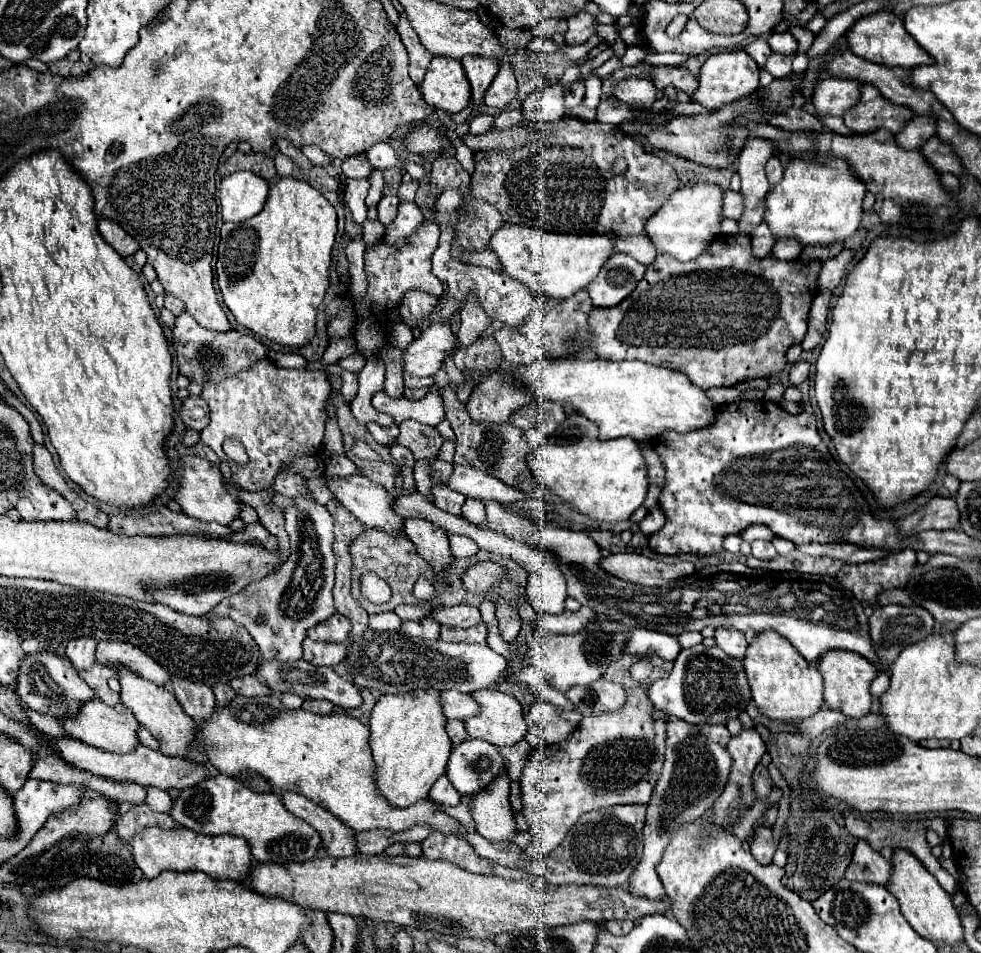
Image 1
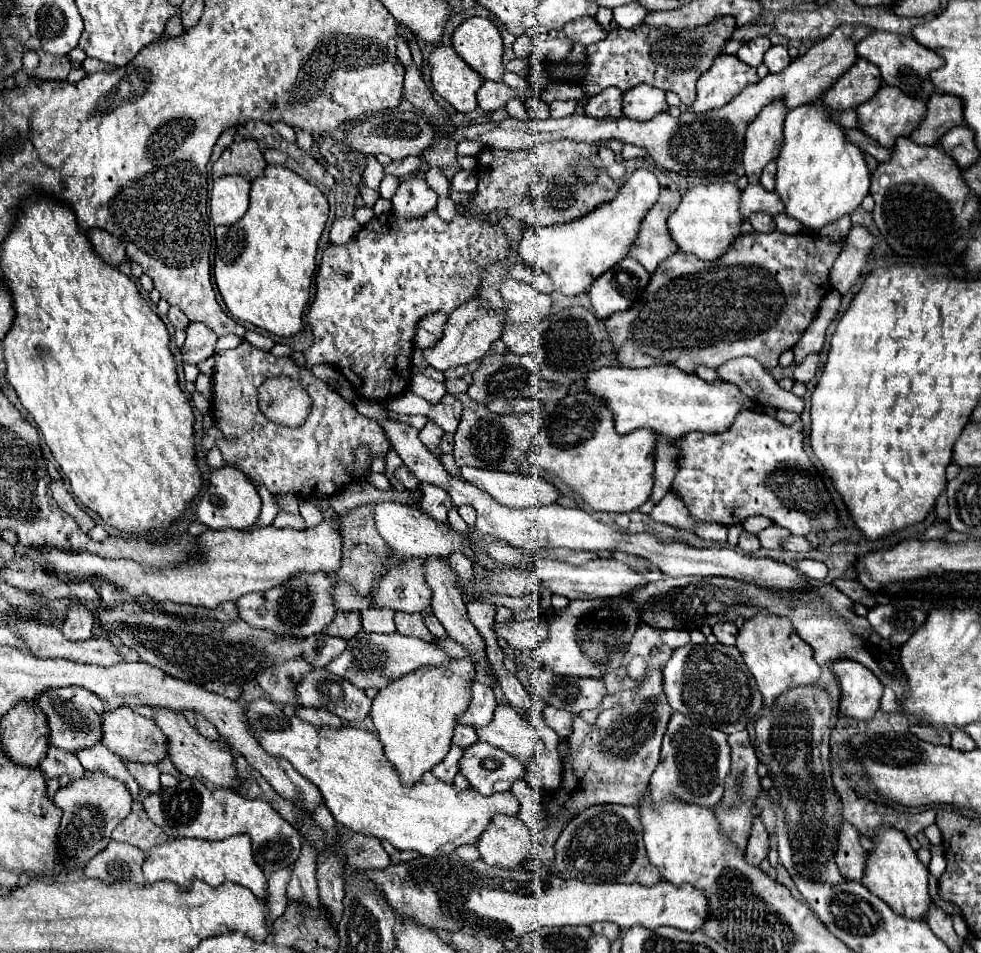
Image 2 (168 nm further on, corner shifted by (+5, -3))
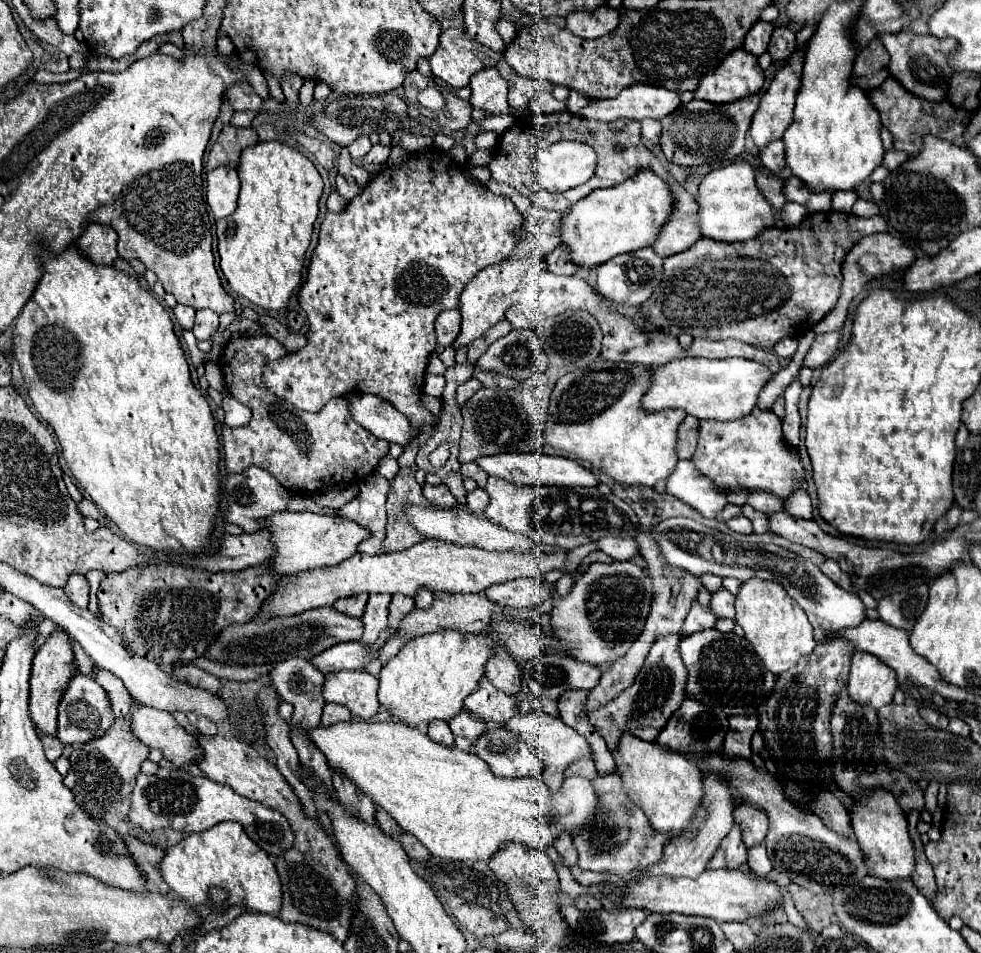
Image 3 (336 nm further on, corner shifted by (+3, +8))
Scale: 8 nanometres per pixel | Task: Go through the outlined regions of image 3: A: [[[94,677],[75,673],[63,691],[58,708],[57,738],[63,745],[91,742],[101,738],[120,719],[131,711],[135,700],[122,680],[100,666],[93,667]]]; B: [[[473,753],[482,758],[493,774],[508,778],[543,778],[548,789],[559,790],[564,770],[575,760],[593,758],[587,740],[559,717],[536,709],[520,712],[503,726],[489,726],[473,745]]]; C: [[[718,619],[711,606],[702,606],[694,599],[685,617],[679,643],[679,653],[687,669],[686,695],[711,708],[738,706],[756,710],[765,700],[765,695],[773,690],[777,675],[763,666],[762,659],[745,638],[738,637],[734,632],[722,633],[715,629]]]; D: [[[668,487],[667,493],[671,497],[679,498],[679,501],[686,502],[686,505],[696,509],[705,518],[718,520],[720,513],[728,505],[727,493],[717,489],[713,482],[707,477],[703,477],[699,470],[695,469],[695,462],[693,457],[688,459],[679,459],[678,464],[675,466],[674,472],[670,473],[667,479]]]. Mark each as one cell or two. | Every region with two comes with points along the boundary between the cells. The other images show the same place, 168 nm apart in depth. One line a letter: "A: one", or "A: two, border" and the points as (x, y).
A: two, border (94, 677), (105, 690), (116, 719)
B: two, border (502, 726), (512, 729), (535, 751), (535, 754), (542, 762), (543, 777)
C: two, border (714, 629), (707, 628), (683, 635)
D: one

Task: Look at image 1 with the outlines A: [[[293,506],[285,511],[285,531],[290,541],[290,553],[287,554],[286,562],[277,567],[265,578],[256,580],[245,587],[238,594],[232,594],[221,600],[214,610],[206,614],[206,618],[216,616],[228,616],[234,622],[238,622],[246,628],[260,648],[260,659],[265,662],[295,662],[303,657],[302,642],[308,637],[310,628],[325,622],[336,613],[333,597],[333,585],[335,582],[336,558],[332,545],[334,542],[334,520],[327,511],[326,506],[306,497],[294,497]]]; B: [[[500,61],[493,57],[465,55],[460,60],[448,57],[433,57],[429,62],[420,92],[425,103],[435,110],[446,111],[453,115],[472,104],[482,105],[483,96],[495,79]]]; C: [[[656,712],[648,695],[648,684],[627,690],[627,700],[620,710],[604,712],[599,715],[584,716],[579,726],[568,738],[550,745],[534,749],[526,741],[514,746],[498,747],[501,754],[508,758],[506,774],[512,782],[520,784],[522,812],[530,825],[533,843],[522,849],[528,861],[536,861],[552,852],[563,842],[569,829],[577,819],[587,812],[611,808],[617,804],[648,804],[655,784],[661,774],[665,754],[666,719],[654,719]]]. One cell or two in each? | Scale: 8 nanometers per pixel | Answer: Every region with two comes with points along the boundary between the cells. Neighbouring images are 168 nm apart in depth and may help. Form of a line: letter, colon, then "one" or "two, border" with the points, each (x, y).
A: one
B: two, border (460, 60), (460, 64), (470, 84), (471, 101), (473, 103)
C: two, border (534, 749), (524, 763), (518, 783)

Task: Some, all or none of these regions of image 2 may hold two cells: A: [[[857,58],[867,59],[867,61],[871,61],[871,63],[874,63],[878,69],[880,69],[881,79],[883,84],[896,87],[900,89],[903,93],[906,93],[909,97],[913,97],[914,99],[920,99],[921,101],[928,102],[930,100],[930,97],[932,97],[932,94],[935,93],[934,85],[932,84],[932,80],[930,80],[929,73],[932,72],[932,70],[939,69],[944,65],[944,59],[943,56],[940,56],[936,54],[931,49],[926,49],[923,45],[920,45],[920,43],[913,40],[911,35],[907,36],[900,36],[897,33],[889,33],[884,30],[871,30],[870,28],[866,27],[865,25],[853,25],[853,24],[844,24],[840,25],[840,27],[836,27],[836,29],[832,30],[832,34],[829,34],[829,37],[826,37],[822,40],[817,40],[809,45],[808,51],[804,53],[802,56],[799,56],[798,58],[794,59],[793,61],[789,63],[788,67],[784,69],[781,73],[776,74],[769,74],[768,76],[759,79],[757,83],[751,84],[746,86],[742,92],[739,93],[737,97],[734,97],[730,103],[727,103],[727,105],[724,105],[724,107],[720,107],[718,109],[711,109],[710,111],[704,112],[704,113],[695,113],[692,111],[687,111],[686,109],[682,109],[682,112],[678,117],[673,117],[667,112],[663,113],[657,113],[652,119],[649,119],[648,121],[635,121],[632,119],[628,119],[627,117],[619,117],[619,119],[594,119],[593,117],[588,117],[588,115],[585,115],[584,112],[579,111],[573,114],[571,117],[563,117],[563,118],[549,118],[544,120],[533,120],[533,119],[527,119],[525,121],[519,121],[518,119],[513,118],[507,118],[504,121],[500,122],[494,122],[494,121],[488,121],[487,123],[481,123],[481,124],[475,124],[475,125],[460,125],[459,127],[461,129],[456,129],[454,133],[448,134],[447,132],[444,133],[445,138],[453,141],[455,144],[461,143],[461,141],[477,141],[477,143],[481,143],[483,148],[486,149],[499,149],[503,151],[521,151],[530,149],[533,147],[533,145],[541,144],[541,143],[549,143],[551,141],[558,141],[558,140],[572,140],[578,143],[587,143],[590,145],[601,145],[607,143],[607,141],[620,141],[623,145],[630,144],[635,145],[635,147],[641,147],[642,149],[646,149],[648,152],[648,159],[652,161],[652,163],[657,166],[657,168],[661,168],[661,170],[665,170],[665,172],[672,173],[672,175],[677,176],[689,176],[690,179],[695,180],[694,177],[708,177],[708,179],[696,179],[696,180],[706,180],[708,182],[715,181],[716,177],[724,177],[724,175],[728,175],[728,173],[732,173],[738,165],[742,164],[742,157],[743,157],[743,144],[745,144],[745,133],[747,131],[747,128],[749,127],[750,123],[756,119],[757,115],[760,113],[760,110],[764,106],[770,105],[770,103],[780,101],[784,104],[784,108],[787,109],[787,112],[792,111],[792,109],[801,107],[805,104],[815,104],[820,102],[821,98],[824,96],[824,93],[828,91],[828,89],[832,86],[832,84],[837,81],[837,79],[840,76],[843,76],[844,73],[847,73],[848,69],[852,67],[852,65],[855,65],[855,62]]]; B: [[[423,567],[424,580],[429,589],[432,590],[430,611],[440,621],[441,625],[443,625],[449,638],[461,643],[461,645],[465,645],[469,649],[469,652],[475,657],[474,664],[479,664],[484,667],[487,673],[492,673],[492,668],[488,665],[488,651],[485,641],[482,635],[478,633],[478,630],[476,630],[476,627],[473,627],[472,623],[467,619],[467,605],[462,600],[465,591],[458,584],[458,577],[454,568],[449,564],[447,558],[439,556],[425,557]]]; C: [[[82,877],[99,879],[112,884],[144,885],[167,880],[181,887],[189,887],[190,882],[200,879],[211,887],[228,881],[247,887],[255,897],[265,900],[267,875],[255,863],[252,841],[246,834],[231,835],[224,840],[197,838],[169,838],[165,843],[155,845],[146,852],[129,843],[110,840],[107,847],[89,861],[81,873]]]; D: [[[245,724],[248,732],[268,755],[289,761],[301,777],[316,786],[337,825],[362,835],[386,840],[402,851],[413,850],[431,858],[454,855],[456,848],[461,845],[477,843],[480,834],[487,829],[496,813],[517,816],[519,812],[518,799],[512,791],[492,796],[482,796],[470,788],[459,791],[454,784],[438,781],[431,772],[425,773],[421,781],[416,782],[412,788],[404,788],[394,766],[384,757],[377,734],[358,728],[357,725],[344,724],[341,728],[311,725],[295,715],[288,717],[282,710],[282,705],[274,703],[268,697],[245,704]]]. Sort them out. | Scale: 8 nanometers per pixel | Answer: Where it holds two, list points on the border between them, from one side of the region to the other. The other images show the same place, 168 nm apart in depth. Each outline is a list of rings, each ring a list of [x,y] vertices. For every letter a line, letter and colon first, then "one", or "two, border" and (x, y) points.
A: two, border (871, 30), (855, 45), (855, 52), (858, 57)
B: one
C: two, border (145, 852), (140, 870), (147, 883)
D: one

